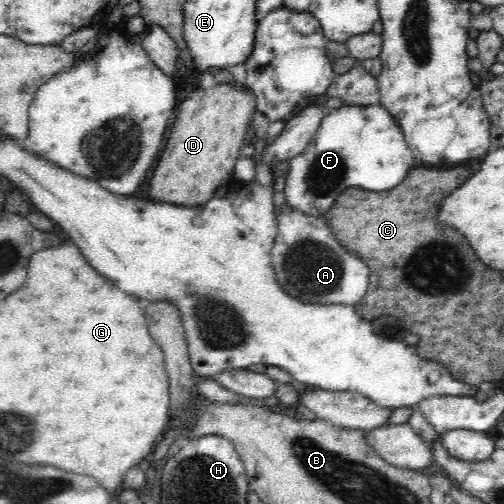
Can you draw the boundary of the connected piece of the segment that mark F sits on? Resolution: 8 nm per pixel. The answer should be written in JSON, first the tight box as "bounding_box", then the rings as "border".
{"bounding_box":[284,103,414,218],"border":[[[380,103],[368,106],[342,105],[331,109],[322,119],[322,124],[312,137],[310,144],[300,154],[289,160],[289,169],[284,181],[285,203],[316,218],[323,218],[335,200],[350,186],[382,192],[398,186],[408,172],[414,168],[414,156],[406,145],[404,134],[394,118]]]}

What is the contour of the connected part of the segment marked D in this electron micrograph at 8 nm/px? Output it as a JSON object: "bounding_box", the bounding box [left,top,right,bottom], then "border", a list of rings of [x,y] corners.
{"bounding_box":[150,76,256,207],"border":[[[242,76],[235,83],[218,83],[210,88],[196,88],[176,112],[174,130],[162,152],[158,168],[152,176],[150,196],[156,202],[170,202],[185,207],[204,204],[214,196],[220,180],[233,179],[233,167],[256,110],[256,98],[242,85]]]}

